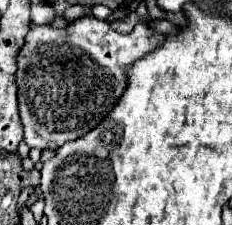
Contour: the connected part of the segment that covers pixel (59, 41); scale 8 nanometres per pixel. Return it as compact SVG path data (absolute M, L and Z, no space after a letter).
M84 16L66 30L40 26L40 42L32 40L34 36L22 48L16 72L24 142L30 148L58 150L64 142L76 140L100 124L126 88L126 70L154 50L162 36L144 22L138 22L130 34L120 34L108 22Z

